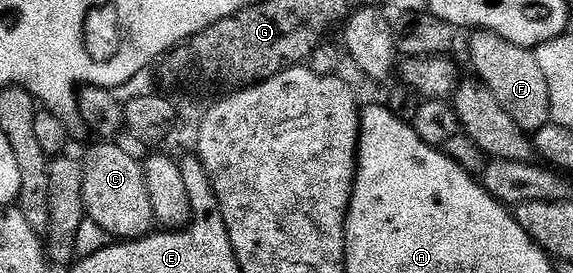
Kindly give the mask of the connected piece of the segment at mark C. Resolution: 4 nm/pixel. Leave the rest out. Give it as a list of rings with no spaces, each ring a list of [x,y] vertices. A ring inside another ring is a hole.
[[[97,141],[81,163],[83,169],[83,205],[88,219],[95,221],[117,241],[142,239],[154,230],[151,199],[147,197],[145,170],[113,141]]]

